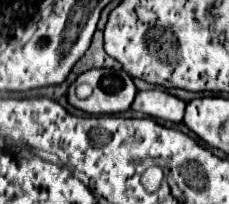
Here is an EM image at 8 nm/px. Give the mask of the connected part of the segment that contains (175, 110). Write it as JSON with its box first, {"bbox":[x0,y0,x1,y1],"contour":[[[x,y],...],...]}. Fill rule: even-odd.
{"bbox":[132,89,186,123],"contour":[[[150,89],[150,91],[138,91],[136,99],[132,103],[132,111],[140,111],[154,119],[164,119],[172,123],[180,123],[184,115],[186,103],[166,91]]]}

